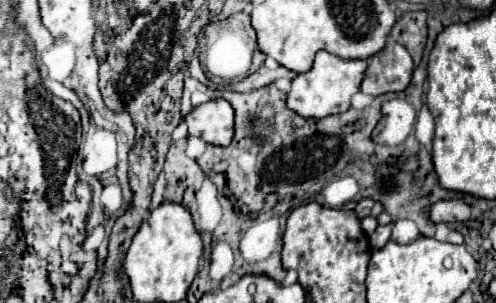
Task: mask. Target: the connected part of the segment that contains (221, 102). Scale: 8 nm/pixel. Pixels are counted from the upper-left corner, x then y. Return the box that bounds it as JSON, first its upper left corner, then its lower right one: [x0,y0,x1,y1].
[185,99,233,147]

